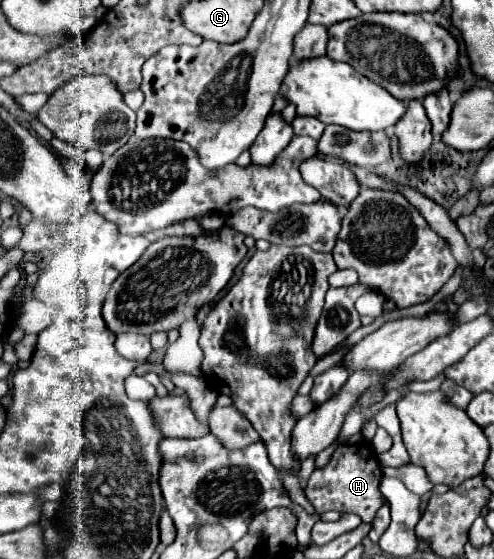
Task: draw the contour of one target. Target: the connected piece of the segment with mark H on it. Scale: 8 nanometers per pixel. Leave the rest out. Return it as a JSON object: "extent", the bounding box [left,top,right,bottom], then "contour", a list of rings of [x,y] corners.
{"extent":[305,442,381,524],"contour":[[[367,442],[361,444],[349,444],[335,448],[329,464],[321,470],[313,470],[309,484],[305,488],[307,500],[313,504],[317,514],[339,510],[339,512],[351,512],[357,514],[365,524],[375,518],[375,512],[381,508],[381,466],[373,452],[373,448]]]}

